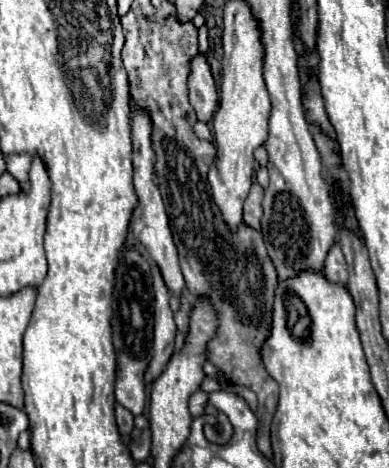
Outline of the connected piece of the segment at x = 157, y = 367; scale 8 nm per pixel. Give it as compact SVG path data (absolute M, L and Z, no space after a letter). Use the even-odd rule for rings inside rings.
M152 265L152 281L154 281L154 357L146 371L146 381L154 381L166 367L174 351L174 337L176 337L176 323L174 313L168 305L170 291L160 275L160 269Z

